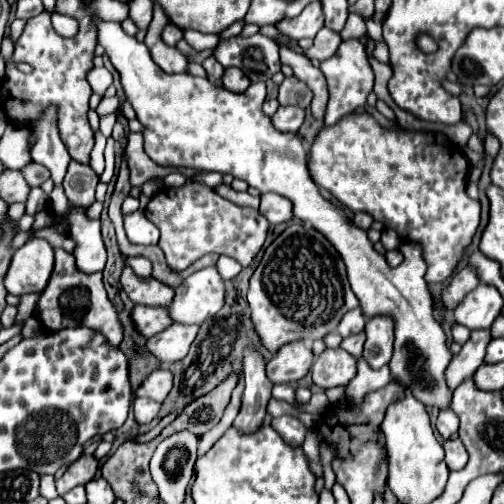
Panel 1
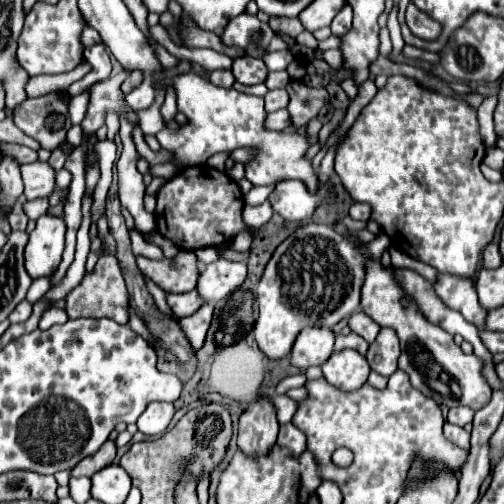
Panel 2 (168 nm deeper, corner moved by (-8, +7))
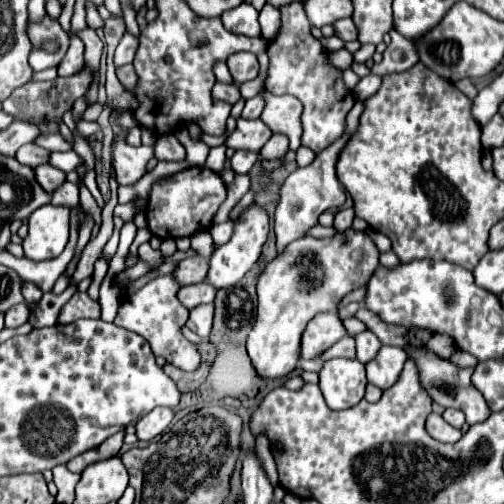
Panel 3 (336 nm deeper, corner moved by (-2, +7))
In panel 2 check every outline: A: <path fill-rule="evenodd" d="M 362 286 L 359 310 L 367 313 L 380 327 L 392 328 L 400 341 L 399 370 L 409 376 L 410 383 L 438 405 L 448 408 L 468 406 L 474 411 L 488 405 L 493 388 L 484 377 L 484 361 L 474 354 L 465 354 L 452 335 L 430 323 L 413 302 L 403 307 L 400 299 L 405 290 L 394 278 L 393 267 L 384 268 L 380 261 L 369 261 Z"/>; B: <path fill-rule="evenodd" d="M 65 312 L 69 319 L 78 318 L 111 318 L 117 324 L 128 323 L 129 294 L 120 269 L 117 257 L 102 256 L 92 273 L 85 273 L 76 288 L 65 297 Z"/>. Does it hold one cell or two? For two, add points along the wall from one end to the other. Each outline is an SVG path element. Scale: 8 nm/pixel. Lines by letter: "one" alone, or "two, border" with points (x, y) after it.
A: one
B: one

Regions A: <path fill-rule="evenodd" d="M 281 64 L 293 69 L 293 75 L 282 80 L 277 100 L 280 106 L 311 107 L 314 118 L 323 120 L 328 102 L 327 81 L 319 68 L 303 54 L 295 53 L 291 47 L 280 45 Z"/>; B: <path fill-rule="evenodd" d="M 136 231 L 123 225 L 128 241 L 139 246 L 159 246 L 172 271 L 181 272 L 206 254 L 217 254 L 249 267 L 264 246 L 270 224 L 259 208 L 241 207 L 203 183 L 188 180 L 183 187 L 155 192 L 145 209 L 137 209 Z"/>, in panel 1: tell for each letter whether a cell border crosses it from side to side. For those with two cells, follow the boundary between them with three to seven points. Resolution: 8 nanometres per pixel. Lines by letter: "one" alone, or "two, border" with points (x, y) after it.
A: two, border (293, 75), (300, 78), (313, 92), (311, 106)
B: two, border (143, 209), (145, 217), (159, 231), (158, 244)

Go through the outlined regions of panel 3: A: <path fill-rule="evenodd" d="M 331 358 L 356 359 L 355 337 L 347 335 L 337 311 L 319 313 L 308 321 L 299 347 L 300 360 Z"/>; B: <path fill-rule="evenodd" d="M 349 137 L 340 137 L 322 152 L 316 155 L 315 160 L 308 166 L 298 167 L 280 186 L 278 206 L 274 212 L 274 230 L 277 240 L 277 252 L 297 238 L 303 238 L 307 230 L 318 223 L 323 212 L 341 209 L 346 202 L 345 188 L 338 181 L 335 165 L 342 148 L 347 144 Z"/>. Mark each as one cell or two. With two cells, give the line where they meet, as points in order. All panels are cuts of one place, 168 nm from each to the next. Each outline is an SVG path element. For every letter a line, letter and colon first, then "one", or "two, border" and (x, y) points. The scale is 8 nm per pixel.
A: two, border (346, 335), (328, 347), (318, 359)
B: one

